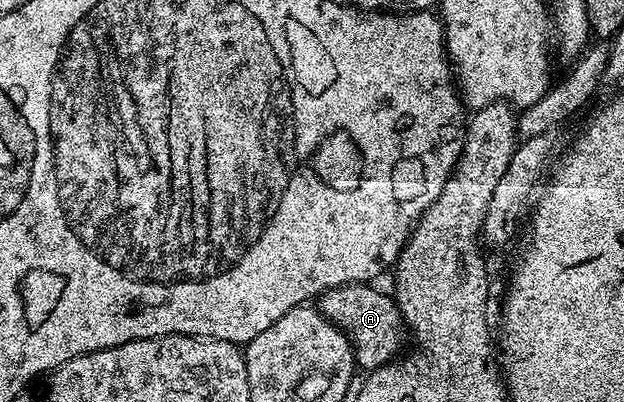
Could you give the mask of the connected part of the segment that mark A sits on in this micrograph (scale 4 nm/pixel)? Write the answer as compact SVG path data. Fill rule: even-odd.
M350 282L325 291L317 299L317 309L351 339L355 348L356 363L362 369L364 366L364 371L367 372L392 361L404 349L403 338L405 342L403 317L394 297L390 293L378 294L373 287L374 285L362 282Z

